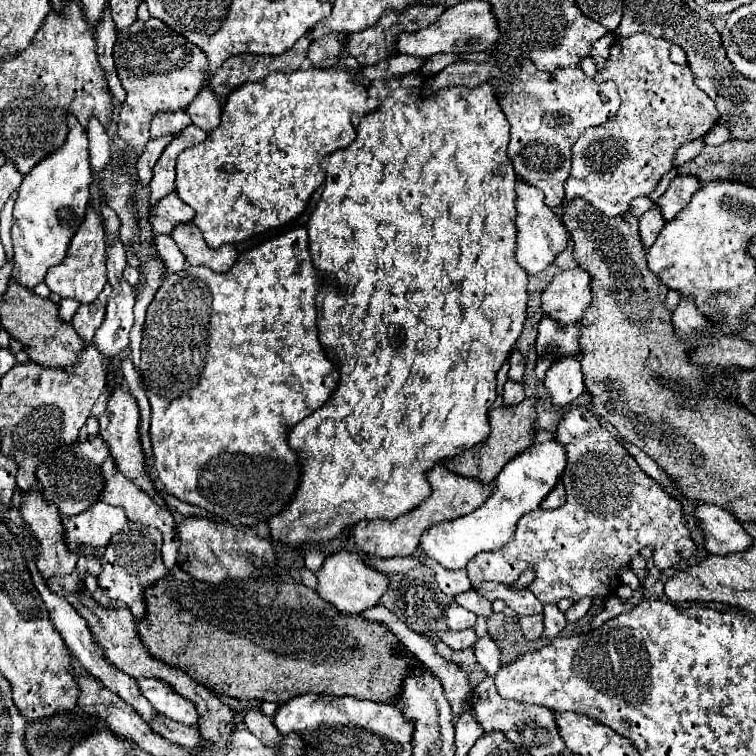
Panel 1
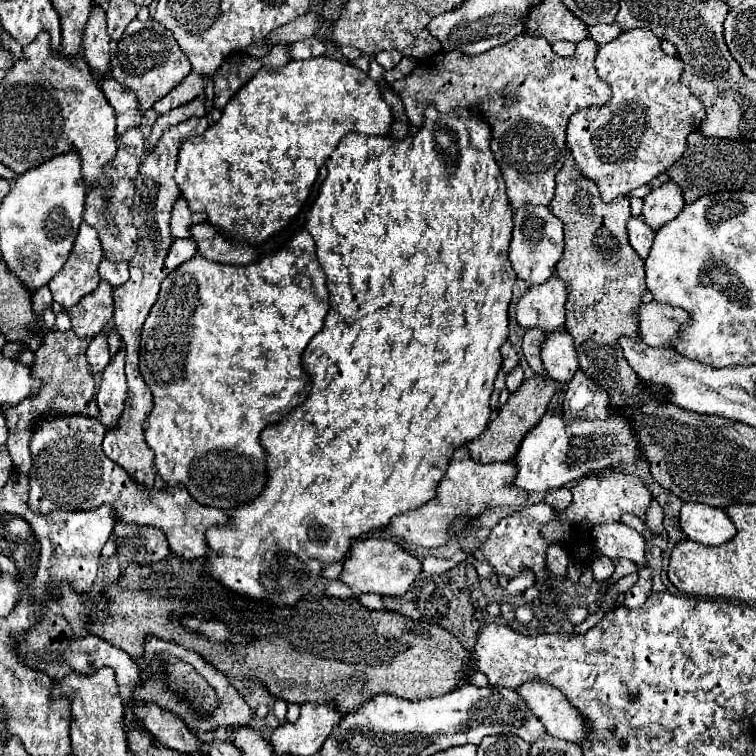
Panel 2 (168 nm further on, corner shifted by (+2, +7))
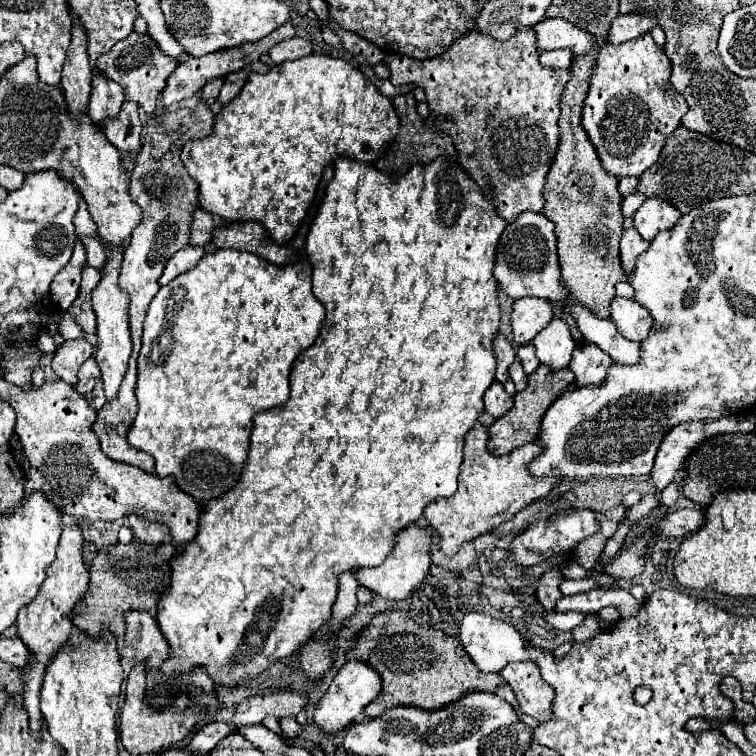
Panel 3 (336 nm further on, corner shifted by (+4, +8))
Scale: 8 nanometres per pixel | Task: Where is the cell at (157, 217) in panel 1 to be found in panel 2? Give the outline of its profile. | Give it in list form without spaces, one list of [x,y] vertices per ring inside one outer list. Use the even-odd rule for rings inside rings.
[[[180,199],[176,203],[176,209],[172,211],[172,221],[170,221],[170,229],[172,229],[172,235],[174,237],[192,237],[190,235],[190,227],[196,225],[196,223],[202,223],[206,219],[206,215],[202,213],[192,213],[186,199]]]

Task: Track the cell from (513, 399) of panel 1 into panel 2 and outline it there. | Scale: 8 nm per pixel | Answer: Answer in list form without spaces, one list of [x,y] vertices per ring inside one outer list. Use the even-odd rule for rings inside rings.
[[[518,365],[518,367],[514,367],[514,369],[508,373],[508,377],[506,377],[506,389],[508,389],[510,393],[518,391],[522,379],[524,379],[524,377],[522,377],[522,367]]]

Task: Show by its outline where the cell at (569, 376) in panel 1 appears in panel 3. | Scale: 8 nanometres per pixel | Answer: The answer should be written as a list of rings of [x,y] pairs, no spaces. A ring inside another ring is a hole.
[[[554,318],[542,332],[536,334],[532,340],[536,346],[536,356],[540,364],[550,366],[554,372],[568,368],[576,342],[570,336],[570,328],[564,320]]]

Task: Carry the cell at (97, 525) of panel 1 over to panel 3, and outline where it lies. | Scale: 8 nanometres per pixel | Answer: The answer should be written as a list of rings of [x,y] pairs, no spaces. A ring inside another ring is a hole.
[[[78,524],[62,526],[62,536],[60,536],[56,560],[46,568],[46,580],[42,582],[42,588],[38,590],[38,596],[34,598],[32,604],[26,604],[26,606],[20,608],[18,620],[16,620],[18,638],[34,654],[32,664],[24,670],[22,698],[24,698],[26,712],[30,716],[30,734],[36,736],[36,738],[38,738],[38,730],[42,728],[42,714],[40,714],[40,708],[38,708],[38,694],[40,694],[40,684],[42,684],[44,670],[52,662],[52,656],[56,656],[56,652],[60,652],[62,646],[66,646],[66,642],[70,638],[70,632],[74,628],[74,624],[72,624],[74,608],[78,606],[78,600],[86,594],[88,582],[90,582],[90,570],[84,564],[82,544],[84,544],[84,536],[82,536],[82,528]]]

